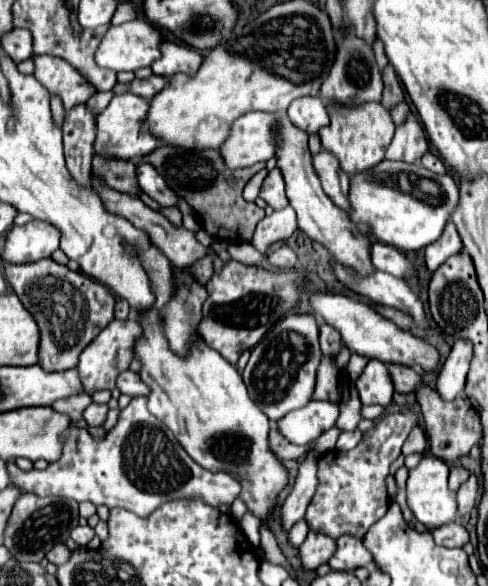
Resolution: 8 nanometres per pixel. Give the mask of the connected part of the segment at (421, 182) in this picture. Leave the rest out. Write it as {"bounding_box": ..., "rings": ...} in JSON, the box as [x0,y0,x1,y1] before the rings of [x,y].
{"bounding_box":[349,159,459,251],"rings":[[[385,159],[381,165],[369,169],[369,173],[359,173],[351,179],[349,201],[351,221],[367,221],[377,241],[403,251],[417,251],[441,237],[459,205],[459,185],[449,173],[433,173],[421,163],[409,165]]]}

